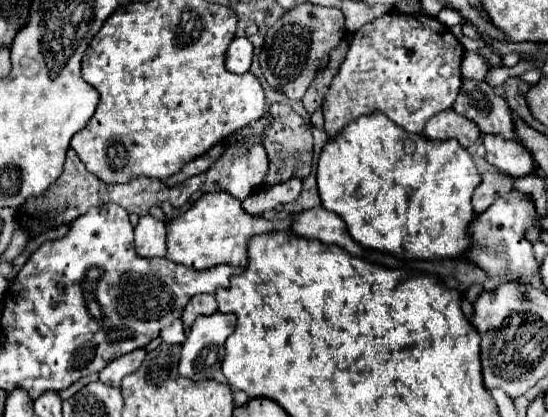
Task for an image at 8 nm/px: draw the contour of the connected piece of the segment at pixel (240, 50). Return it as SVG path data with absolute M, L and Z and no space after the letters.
M233 39L227 51L227 69L233 73L247 73L253 61L253 45L251 41L245 39Z

